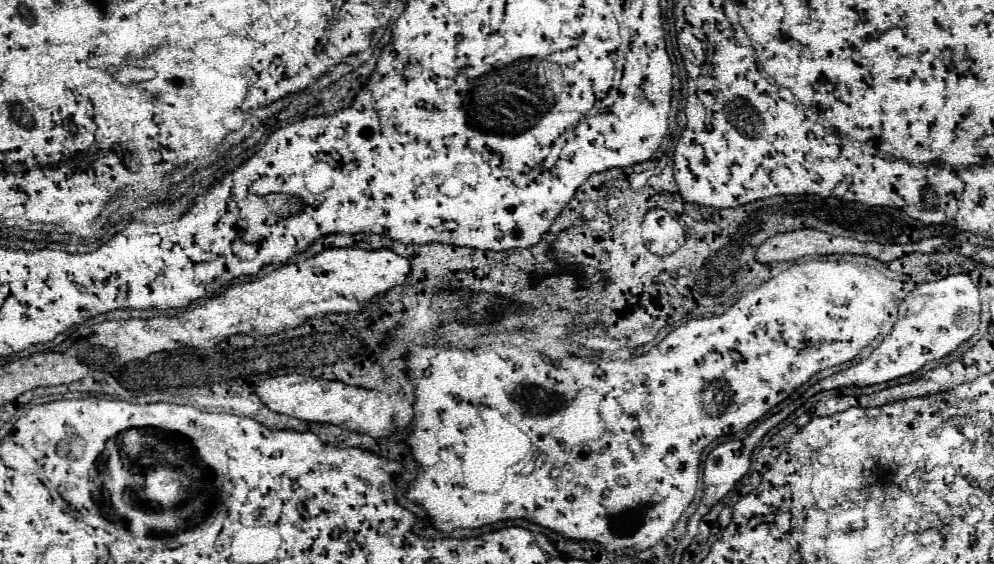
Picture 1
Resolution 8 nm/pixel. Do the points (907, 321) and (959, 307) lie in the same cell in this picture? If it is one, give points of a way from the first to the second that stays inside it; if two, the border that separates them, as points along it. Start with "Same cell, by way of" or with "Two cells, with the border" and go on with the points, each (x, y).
Same cell, by way of (933, 321)

